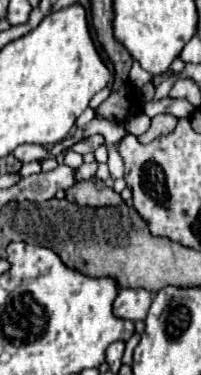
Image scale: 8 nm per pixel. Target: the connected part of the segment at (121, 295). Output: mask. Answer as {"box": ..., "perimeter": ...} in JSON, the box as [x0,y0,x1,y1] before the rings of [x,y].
{"box":[114,289,152,321],"perimeter":[[[120,289],[114,301],[114,315],[128,321],[144,321],[152,303],[152,293],[146,289]]]}

